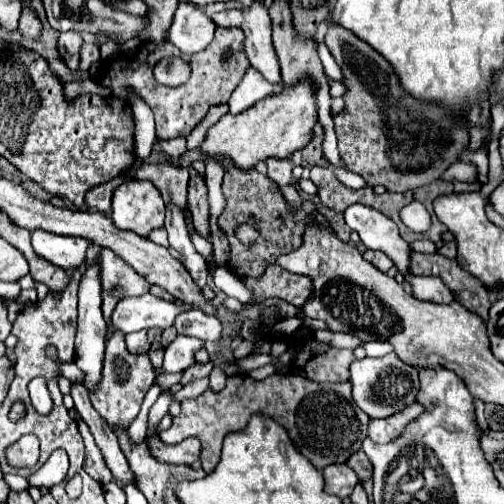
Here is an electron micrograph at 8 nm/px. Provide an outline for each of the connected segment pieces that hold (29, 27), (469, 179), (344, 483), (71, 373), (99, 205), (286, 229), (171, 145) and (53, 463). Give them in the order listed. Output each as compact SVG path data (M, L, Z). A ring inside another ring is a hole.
M24 7L22 9L22 17L20 17L22 35L28 37L28 39L38 39L40 37L40 29L42 29L40 19L34 15L34 11L30 7Z
M454 163L450 165L450 169L446 169L446 173L442 175L446 181L466 181L466 183L480 183L478 181L478 171L472 163Z
M328 465L322 469L326 479L326 491L338 495L340 499L350 497L354 485L358 483L358 477L348 465Z
M65 363L58 365L58 370L61 376L68 377L70 381L78 381L78 383L84 383L84 373L74 365L74 363Z
M128 175L116 177L114 181L108 181L108 183L102 183L102 185L94 187L94 189L90 189L90 193L86 195L86 205L88 205L90 209L102 211L102 213L108 211L108 209L110 209L110 201L112 201L114 189L116 189L118 185L122 185L124 181L128 181L128 179L124 179L124 177L128 177Z
M228 167L222 189L224 189L228 205L224 213L218 217L218 227L226 233L226 239L230 245L230 257L228 257L226 267L240 279L246 279L246 277L258 279L264 275L266 267L274 263L280 255L296 251L302 245L306 227L312 223L312 213L316 213L318 209L316 203L310 199L302 199L302 205L298 209L290 209L280 187L274 181L270 181L266 175L258 173L256 169L244 171L244 169ZM242 223L252 225L258 231L258 237L248 245L238 241L236 237L236 229Z
M176 137L176 139L160 139L158 141L162 151L170 157L180 157L182 153L186 153L186 139L184 137Z
M56 449L48 461L44 463L44 467L40 467L38 471L34 471L28 477L28 483L34 487L46 487L52 489L54 485L62 483L67 478L69 469L69 458L64 449Z

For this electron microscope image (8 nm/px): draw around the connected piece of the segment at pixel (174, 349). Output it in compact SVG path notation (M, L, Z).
M178 335L168 347L166 347L166 353L164 353L164 371L166 373L180 373L184 371L186 367L194 365L196 359L194 359L194 353L198 349L202 349L204 343L200 343L198 339L194 337L186 337L186 335Z

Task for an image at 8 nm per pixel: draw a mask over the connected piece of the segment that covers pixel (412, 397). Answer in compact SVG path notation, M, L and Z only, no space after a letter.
M386 353L382 357L364 357L350 365L350 381L354 383L354 401L370 417L390 417L398 413L404 405L416 401L418 395L418 373L412 365L398 359L396 353Z

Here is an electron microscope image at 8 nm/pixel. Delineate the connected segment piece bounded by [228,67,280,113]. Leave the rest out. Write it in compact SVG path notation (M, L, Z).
M254 67L246 69L244 79L240 81L240 85L234 89L228 105L230 105L230 113L242 113L244 109L248 109L250 105L258 103L262 97L270 95L270 93L278 93L278 85L266 81L262 77L262 73L258 73Z

